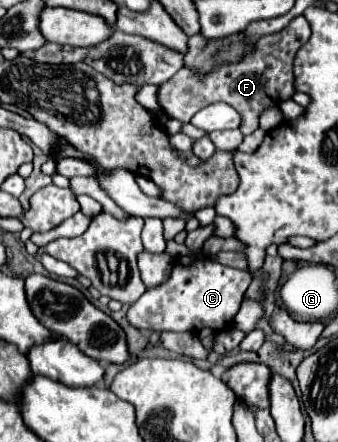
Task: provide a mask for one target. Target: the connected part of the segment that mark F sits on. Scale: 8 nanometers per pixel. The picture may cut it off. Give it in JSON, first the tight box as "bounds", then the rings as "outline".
{"bounds":[158,16,310,134],"outline":[[[296,16],[284,30],[270,34],[270,36],[262,36],[258,40],[258,50],[250,54],[250,58],[246,56],[238,64],[216,68],[204,78],[194,76],[188,68],[182,68],[178,74],[174,74],[174,78],[170,78],[170,82],[158,86],[158,104],[170,118],[188,122],[190,114],[202,110],[204,106],[214,104],[214,102],[226,102],[234,106],[238,114],[242,114],[240,132],[252,134],[258,128],[260,114],[266,108],[278,106],[282,100],[292,98],[294,94],[292,62],[294,62],[296,52],[308,42],[308,38],[310,38],[308,20],[304,16]]]}

